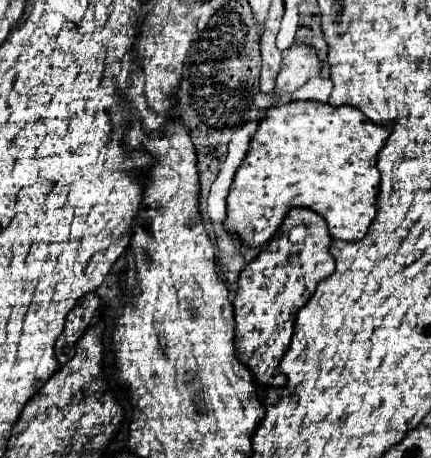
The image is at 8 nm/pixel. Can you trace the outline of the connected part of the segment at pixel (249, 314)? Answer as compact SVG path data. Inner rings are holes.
M293 208L283 226L279 228L277 236L261 250L261 254L245 266L237 284L237 298L233 302L235 308L235 350L237 358L253 372L255 380L261 386L275 386L281 388L287 382L287 376L281 374L279 362L285 356L293 328L295 316L301 306L313 296L317 284L335 272L335 260L329 254L331 236L327 232L327 222L307 210L307 208ZM295 226L307 226L307 236L299 244L289 242L289 230Z

